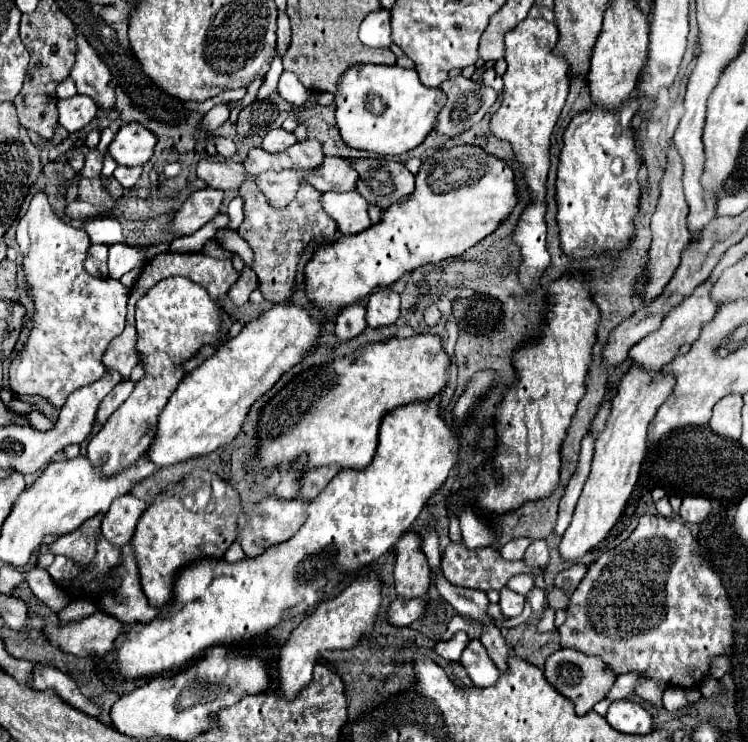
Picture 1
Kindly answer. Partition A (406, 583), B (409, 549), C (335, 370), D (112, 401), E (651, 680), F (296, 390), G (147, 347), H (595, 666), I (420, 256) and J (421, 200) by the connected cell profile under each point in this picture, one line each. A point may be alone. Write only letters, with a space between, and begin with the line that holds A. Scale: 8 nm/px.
A B
C F
D
E
G
H
I J

